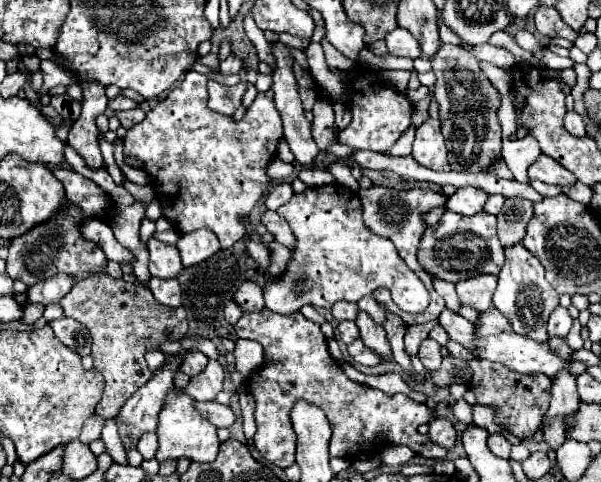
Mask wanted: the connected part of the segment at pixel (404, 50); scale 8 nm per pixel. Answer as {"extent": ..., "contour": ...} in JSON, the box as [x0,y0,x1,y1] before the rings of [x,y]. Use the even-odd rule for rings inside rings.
{"extent":[385,27,421,59],"contour":[[[397,27],[389,35],[385,35],[385,43],[387,43],[387,49],[391,55],[409,57],[409,59],[417,59],[421,55],[417,39],[413,39],[413,35],[409,35],[409,31],[405,31],[401,27]]]}

